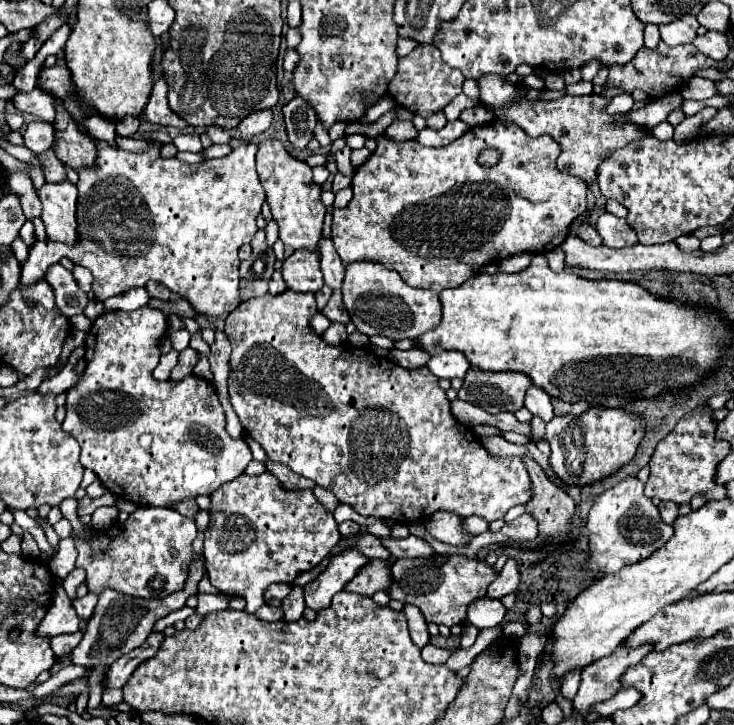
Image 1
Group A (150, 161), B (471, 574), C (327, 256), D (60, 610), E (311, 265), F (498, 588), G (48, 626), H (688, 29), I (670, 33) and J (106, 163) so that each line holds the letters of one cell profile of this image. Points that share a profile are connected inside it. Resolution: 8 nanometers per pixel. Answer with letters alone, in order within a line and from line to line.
A J
B
C
D G
E
F
H I

